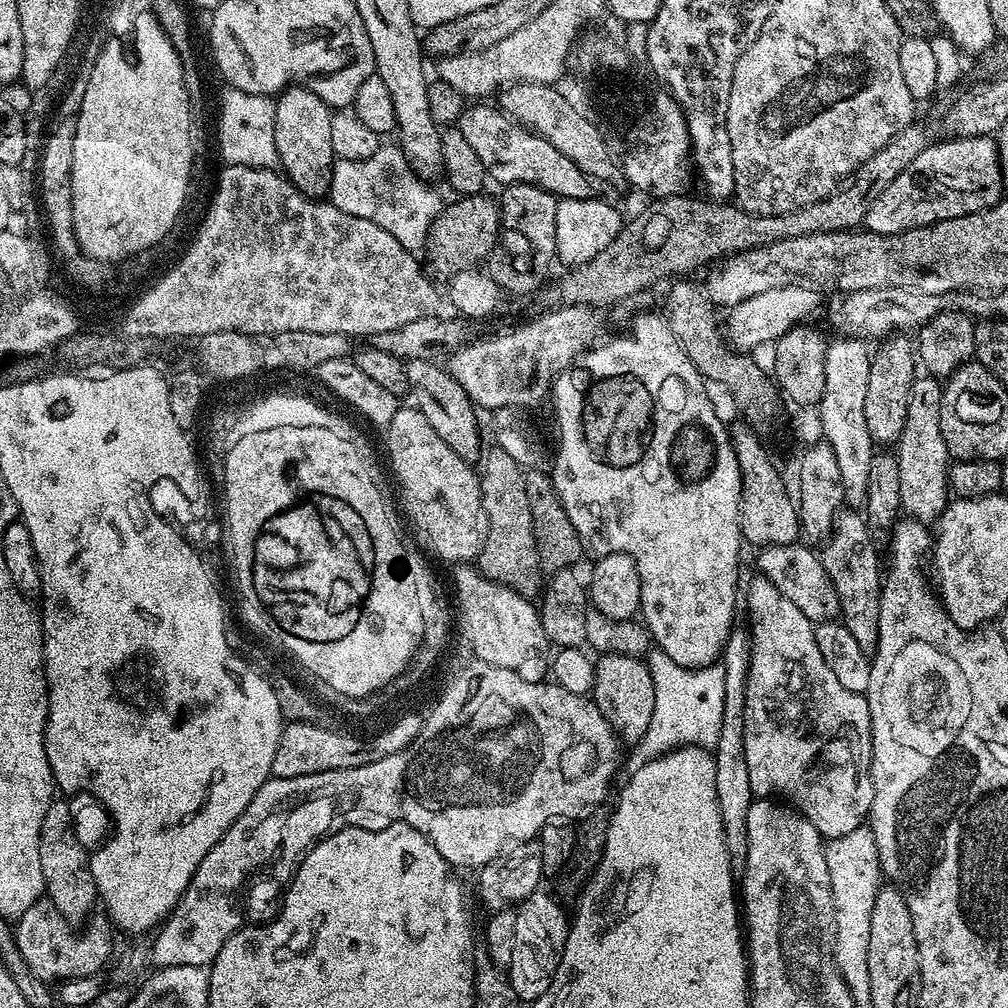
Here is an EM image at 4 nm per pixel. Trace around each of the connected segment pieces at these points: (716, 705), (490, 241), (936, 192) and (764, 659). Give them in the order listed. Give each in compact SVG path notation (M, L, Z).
M653 647L646 663L654 678L654 714L646 734L628 756L629 773L637 772L656 756L664 756L675 748L715 749L722 727L722 701L726 698L726 670L723 663L707 664L701 668L678 666L670 654Z
M485 194L456 198L453 204L445 203L428 231L426 253L432 263L431 271L443 278L451 278L462 270L480 268L491 257L498 244L501 230L500 205Z
M962 136L959 138L944 138L941 144L929 143L927 148L870 202L870 210L866 210L863 227L870 232L883 236L902 234L911 228L921 228L946 218L958 218L962 214L981 212L984 208L992 208L1000 203L1002 193L1006 188L1005 181L1000 178L1000 150L997 141L992 136Z
M757 575L756 581L748 588L748 620L752 649L750 650L750 670L746 678L746 770L750 770L750 790L756 798L779 798L787 802L791 807L799 810L804 817L818 830L820 835L828 840L837 840L842 834L850 834L850 830L858 830L867 821L868 811L874 798L872 789L872 727L870 726L870 710L868 709L867 695L846 690L842 682L826 666L824 652L818 650L816 641L816 629L810 618L785 598L780 590L764 576Z

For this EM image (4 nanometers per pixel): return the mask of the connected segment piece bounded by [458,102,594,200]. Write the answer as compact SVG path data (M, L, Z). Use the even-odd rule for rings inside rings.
M472 102L461 114L458 127L462 130L462 138L478 154L485 173L492 176L500 186L510 184L533 184L542 190L551 192L557 198L566 200L587 200L593 195L593 181L562 150L554 150L544 136L538 135L530 128L509 118L499 107L488 105L488 102Z

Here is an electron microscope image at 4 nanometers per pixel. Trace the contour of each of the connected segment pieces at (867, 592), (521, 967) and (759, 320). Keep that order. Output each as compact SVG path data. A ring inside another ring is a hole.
M842 510L834 518L832 533L827 540L823 541L818 555L826 574L830 574L830 582L834 582L834 590L838 594L840 603L840 616L850 632L851 637L858 646L866 653L873 653L878 646L878 618L880 617L880 585L882 583L882 556L876 553L874 533L868 526L868 521L856 510Z
M544 890L532 892L516 908L514 930L514 958L506 970L506 977L521 1002L537 1000L550 986L556 973L556 963L564 949L570 927L569 917L564 917L560 904Z
M797 282L774 290L766 290L762 294L754 294L754 298L746 298L742 302L738 302L726 312L726 316L728 316L728 328L726 324L727 347L737 352L752 354L755 353L755 348L760 348L763 344L769 343L768 345L771 345L779 340L782 334L786 334L797 324L809 319L807 316L820 304L820 296L816 292L819 291L813 285L807 282Z

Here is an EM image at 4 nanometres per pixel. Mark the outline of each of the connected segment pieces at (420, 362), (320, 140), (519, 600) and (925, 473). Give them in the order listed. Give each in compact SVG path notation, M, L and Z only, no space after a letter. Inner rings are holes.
M414 358L405 363L404 369L411 399L416 399L413 400L415 407L419 408L420 413L426 418L426 422L430 422L430 426L434 426L434 434L438 434L438 438L442 438L442 442L446 442L446 446L450 446L450 450L454 450L454 454L458 454L466 461L475 461L475 456L477 455L477 459L482 452L480 424L476 421L478 409L466 394L466 390L462 390L462 386L458 386L458 382L449 374L443 363L435 360Z
M289 86L275 97L274 146L278 150L279 167L283 175L304 196L324 198L332 187L332 166L334 157L330 146L330 118L333 109L329 108L318 94L303 86Z
M460 566L455 572L460 628L476 655L473 657L482 664L514 670L514 674L518 674L518 678L526 678L526 682L543 681L550 672L550 645L542 630L537 605L505 584L484 579L475 567Z
M917 375L906 402L906 420L900 439L894 445L898 462L901 509L911 519L932 522L950 503L946 438L942 438L942 384L935 376Z

